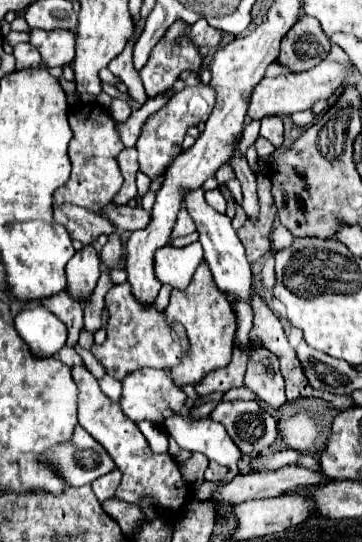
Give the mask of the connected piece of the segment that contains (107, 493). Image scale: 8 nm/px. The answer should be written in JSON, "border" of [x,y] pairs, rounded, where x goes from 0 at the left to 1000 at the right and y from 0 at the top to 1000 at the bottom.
{"border":[[[312,867],[312,871],[301,871],[296,878],[279,878],[273,886],[262,886],[257,893],[251,893],[251,900],[257,900],[257,908],[262,908],[262,915],[285,926],[285,923],[301,923],[301,919],[318,919],[318,900],[334,893],[334,871],[329,867]]]}

